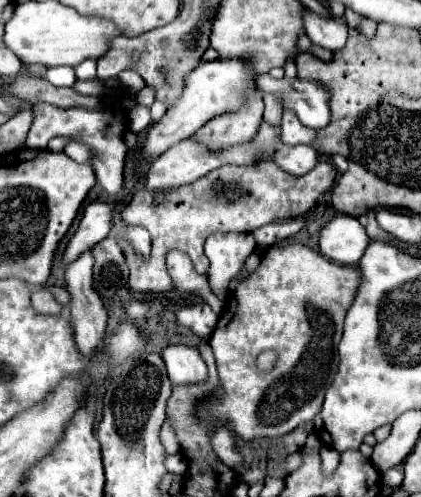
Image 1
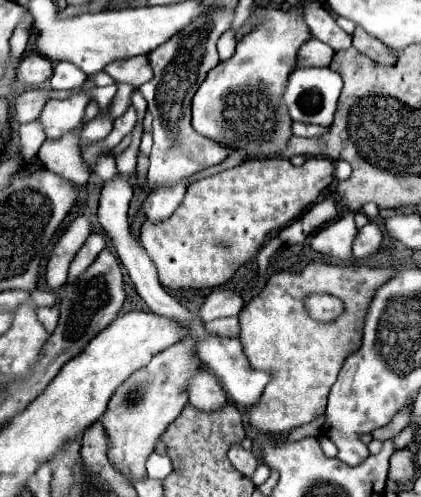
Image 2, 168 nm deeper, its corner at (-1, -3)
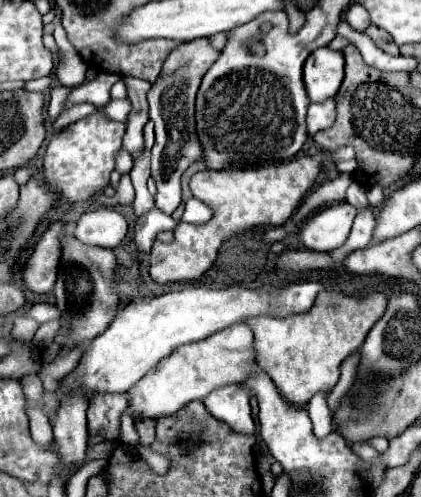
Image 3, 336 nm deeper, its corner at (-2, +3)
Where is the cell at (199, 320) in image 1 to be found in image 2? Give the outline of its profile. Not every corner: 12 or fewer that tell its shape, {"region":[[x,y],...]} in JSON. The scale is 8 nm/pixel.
{"region":[[215,288],[199,316],[211,322],[237,316],[243,300],[229,288]]}

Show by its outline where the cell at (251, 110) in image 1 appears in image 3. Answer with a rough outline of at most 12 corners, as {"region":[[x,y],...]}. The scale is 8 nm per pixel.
{"region":[[206,38],[178,46],[148,92],[156,208],[180,206],[180,176],[202,158],[190,112],[216,62]]}

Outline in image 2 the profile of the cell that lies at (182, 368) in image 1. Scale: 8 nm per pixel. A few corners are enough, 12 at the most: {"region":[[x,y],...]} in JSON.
{"region":[[203,366],[189,380],[195,408],[211,412],[227,402],[215,374]]}

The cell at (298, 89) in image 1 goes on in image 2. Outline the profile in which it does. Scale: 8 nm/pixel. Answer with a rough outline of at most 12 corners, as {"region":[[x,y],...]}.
{"region":[[291,72],[283,92],[291,120],[331,126],[341,76]]}

